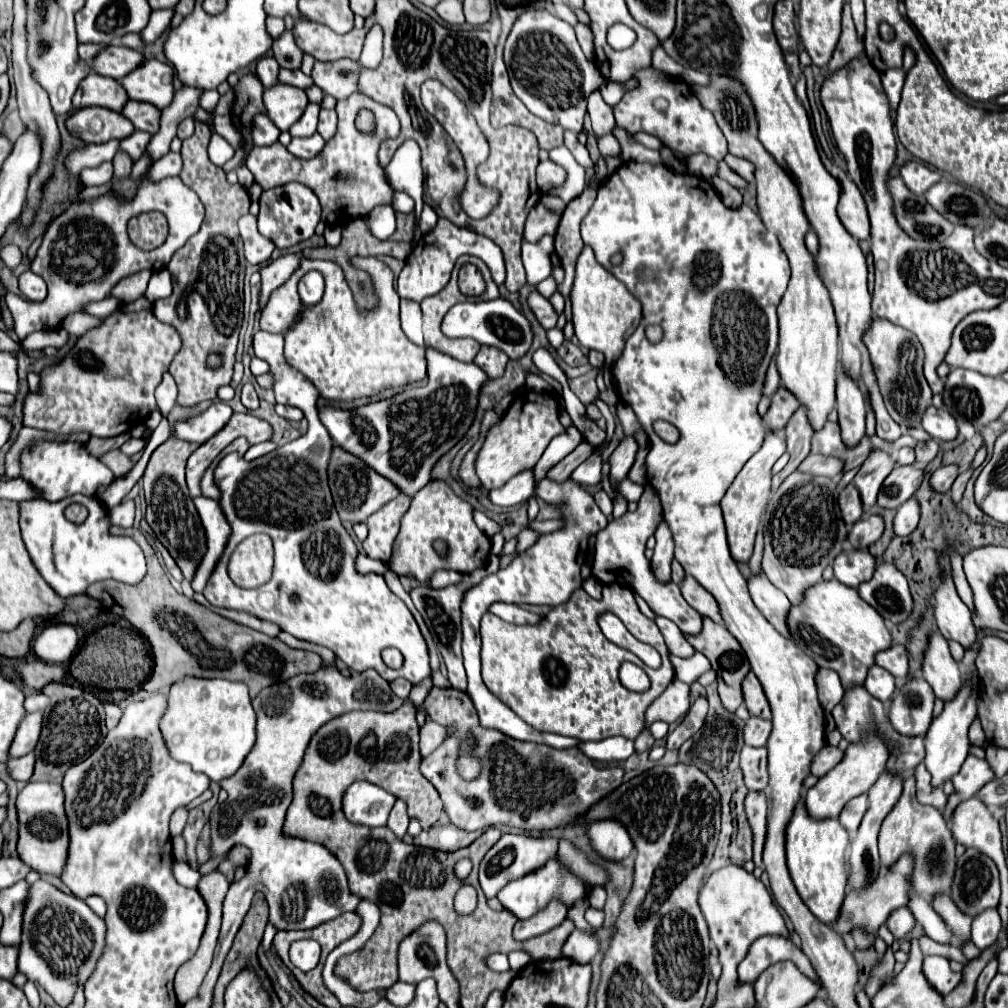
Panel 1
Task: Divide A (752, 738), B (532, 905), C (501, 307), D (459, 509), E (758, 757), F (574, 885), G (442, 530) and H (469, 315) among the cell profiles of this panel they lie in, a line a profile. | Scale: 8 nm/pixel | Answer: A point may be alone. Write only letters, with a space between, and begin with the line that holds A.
A
B F
C H
D G
E

